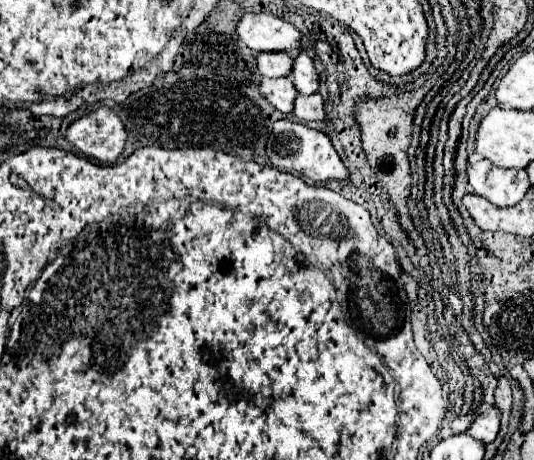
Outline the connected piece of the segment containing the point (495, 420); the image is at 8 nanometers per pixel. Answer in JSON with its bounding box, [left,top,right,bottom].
[468,408,500,444]

